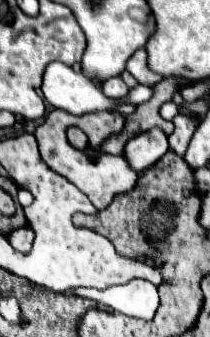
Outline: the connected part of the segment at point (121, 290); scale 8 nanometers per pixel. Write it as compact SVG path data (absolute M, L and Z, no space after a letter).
M133 279L125 285L115 285L105 291L73 289L69 293L95 299L97 303L101 303L105 307L113 307L113 311L117 311L117 313L125 313L125 315L141 317L141 319L153 319L157 305L159 305L157 287L143 279Z

